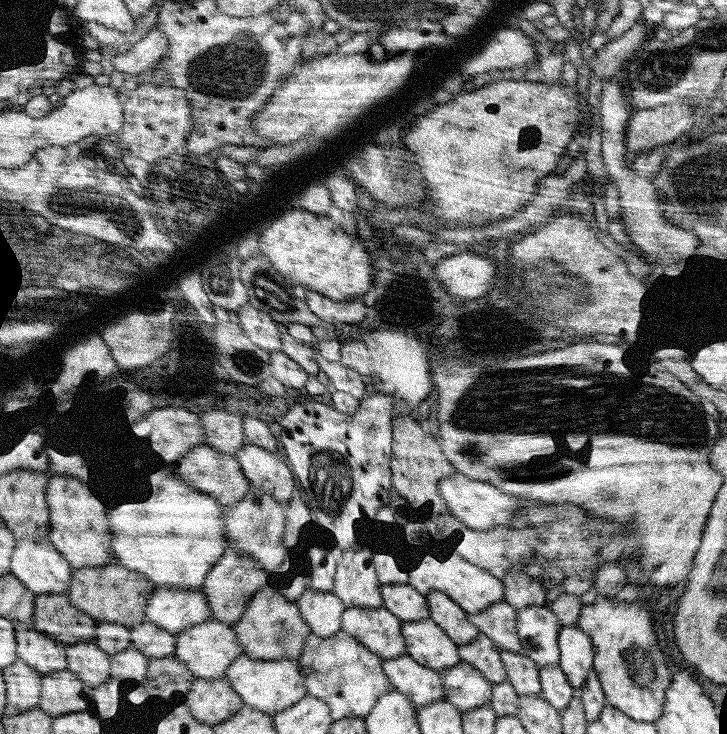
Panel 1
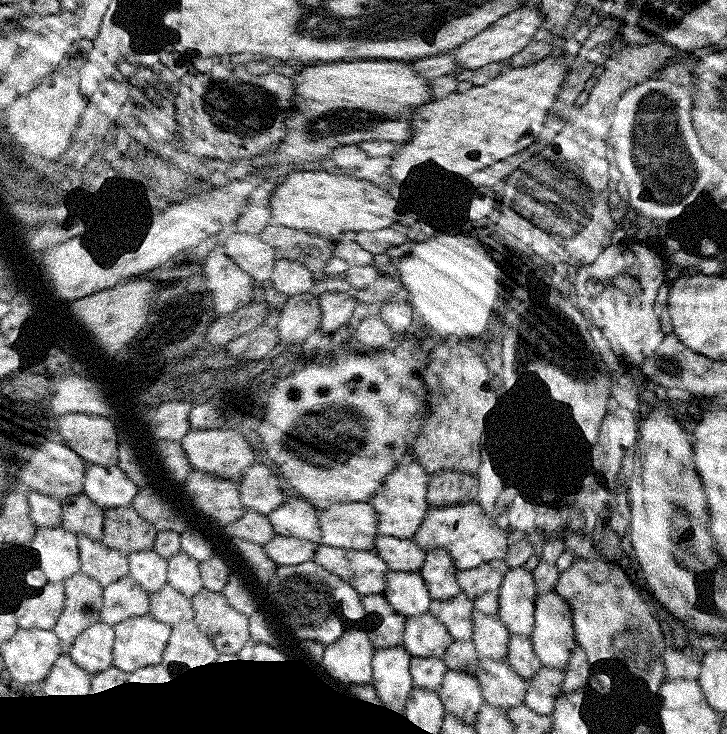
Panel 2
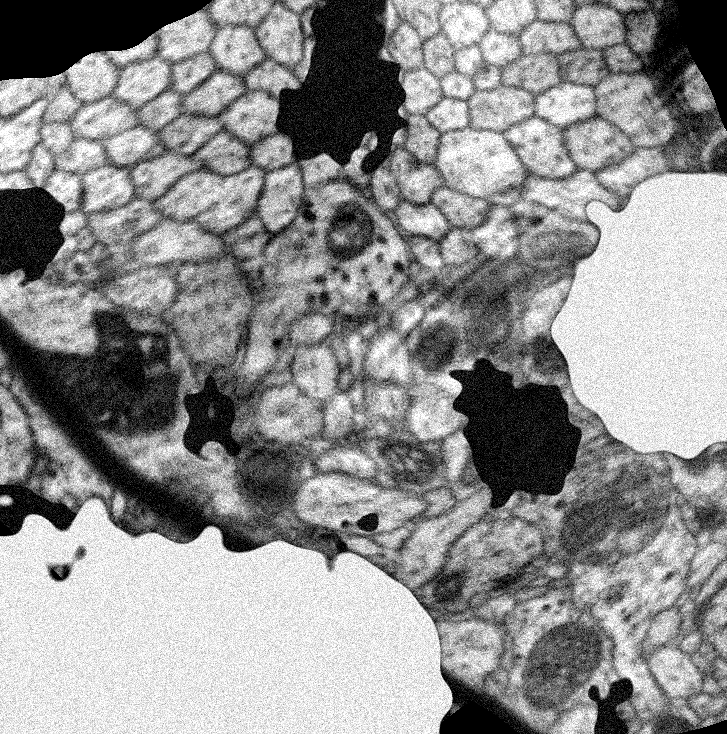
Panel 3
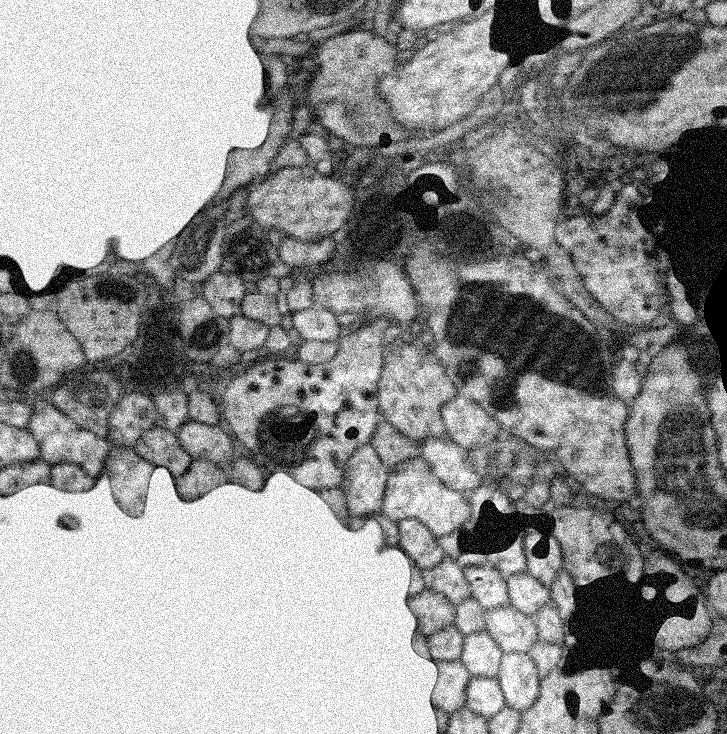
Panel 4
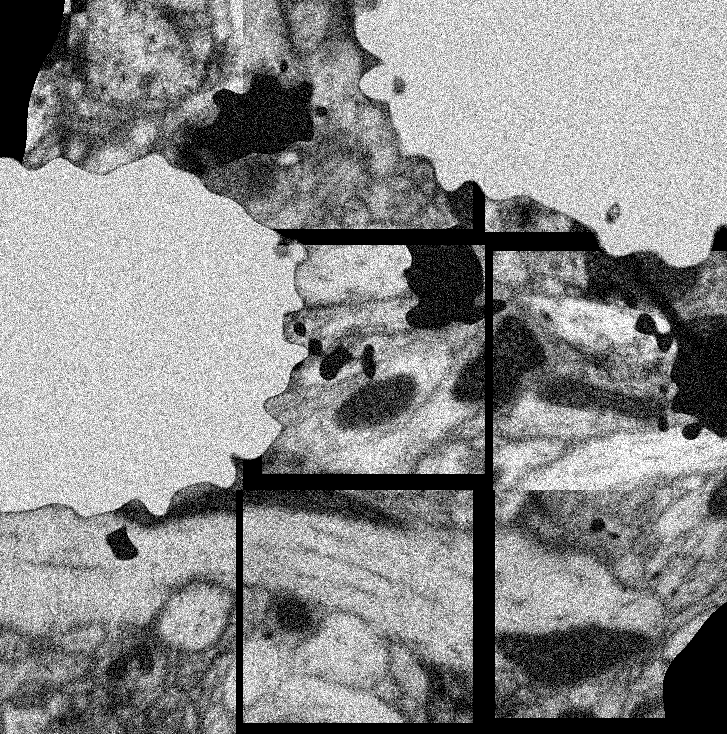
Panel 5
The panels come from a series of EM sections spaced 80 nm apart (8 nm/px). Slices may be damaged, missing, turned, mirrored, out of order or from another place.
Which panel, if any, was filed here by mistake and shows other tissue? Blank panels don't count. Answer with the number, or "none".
5

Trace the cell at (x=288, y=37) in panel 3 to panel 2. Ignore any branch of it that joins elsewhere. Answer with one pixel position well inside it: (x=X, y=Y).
(x=351, y=659)

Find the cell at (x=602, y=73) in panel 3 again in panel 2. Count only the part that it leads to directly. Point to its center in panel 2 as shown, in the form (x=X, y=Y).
(x=81, y=516)

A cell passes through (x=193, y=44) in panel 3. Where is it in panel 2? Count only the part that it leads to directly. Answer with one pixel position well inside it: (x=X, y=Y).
(x=424, y=711)

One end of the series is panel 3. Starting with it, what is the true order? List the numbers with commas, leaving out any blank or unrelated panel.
3, 4, 1, 2

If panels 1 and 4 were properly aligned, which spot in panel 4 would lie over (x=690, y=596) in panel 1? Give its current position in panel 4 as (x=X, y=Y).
(x=642, y=500)

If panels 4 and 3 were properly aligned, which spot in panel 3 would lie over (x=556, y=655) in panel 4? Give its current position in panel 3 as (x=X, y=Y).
(x=48, y=106)

